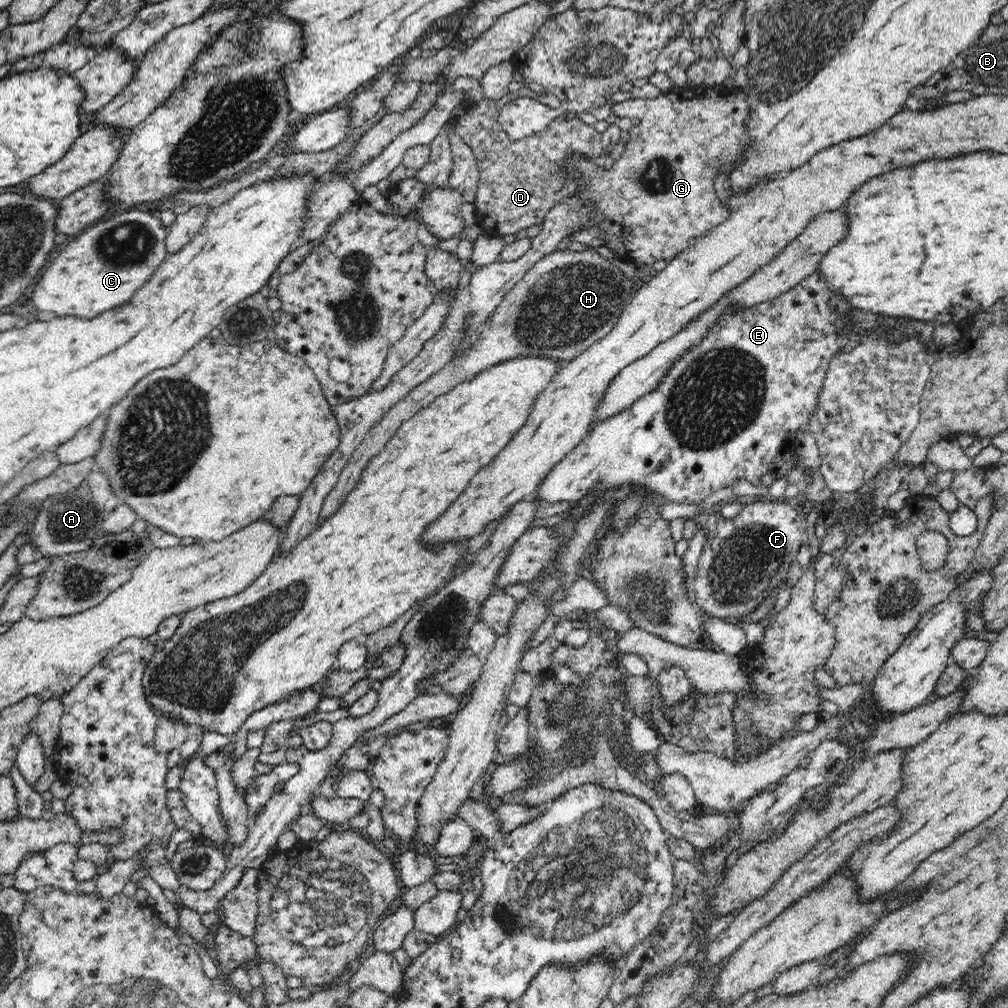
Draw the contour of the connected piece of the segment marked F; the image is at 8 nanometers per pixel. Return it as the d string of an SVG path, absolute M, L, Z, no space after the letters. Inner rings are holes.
M762 499L739 510L731 519L717 518L718 534L703 545L698 561L697 575L693 578L695 608L704 609L710 617L732 622L734 618L747 616L760 605L788 576L788 569L806 542L806 513L801 505L785 499Z

